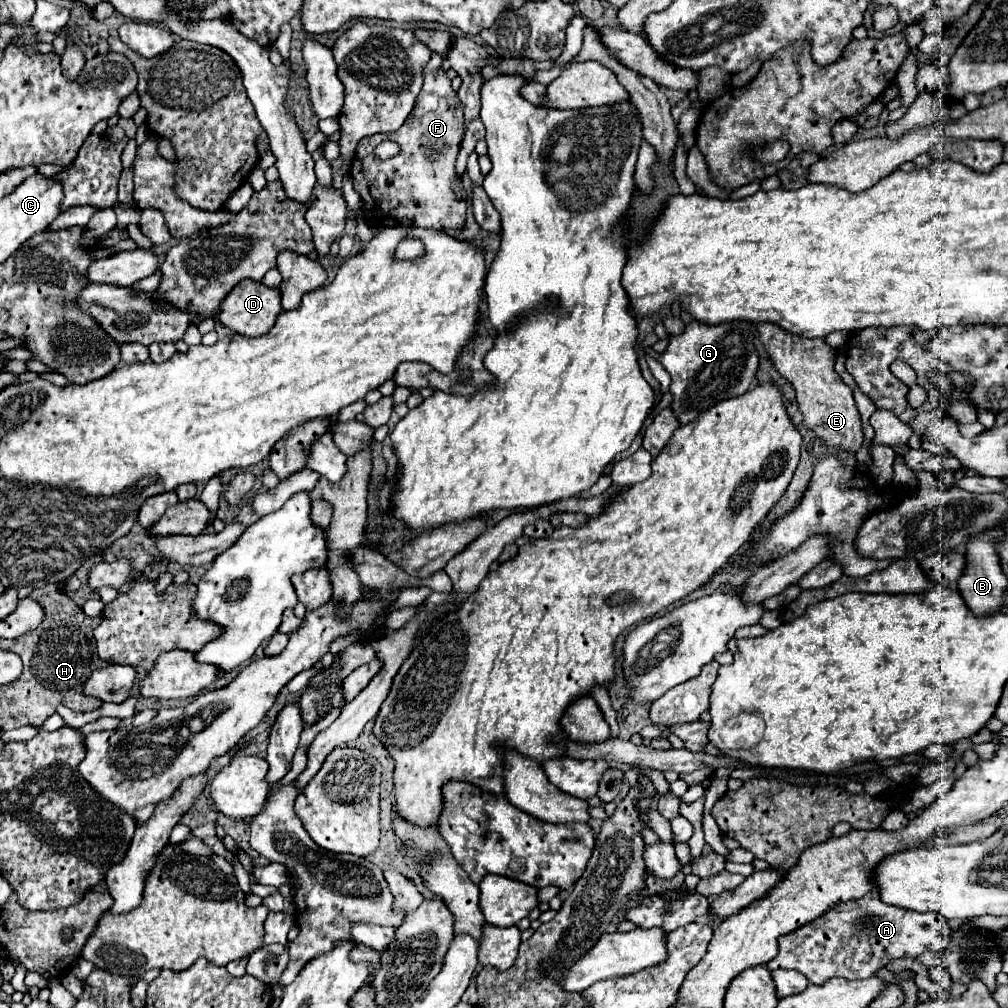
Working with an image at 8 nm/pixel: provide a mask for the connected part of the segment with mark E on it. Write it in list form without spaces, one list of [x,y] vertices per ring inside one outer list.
[[[759,324],[757,330],[769,360],[797,392],[797,406],[803,414],[803,426],[813,430],[827,448],[855,456],[865,442],[865,432],[851,388],[833,370],[835,350],[827,346],[823,338],[799,338],[773,324]]]

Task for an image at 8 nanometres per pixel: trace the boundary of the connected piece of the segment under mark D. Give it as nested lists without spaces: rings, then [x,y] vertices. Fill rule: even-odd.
[[[243,280],[221,302],[221,324],[245,336],[267,334],[275,318],[281,314],[279,288],[269,288],[261,282]]]

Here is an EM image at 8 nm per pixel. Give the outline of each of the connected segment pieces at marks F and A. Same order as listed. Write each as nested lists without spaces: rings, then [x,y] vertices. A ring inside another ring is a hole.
[[[431,52],[431,60],[423,70],[423,88],[417,96],[417,104],[413,112],[409,114],[409,120],[393,132],[393,136],[381,136],[373,134],[359,142],[355,158],[351,162],[351,178],[355,184],[355,190],[361,196],[363,202],[363,216],[375,224],[375,226],[423,226],[423,228],[461,228],[467,214],[467,194],[463,190],[461,180],[455,176],[455,158],[459,154],[461,146],[461,132],[463,132],[463,108],[457,100],[457,92],[451,88],[451,80],[441,70],[443,56],[437,56],[437,52]],[[383,140],[393,140],[401,146],[401,152],[395,158],[379,160],[375,156],[375,148]]]
[[[877,890],[869,892],[867,896],[859,900],[849,900],[843,904],[833,906],[827,910],[823,916],[815,918],[813,922],[785,934],[779,938],[779,954],[767,962],[767,968],[773,972],[777,968],[787,968],[787,970],[797,970],[807,976],[811,984],[825,984],[827,980],[841,976],[841,978],[869,978],[877,970],[885,968],[891,960],[897,958],[917,958],[923,952],[941,952],[951,940],[951,928],[945,918],[937,916],[937,912],[915,912],[915,910],[905,910],[897,908],[891,904],[885,904],[879,896]]]

